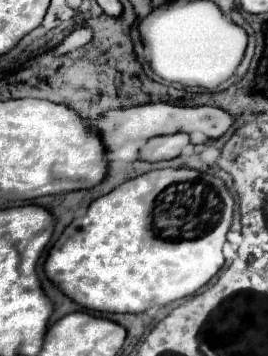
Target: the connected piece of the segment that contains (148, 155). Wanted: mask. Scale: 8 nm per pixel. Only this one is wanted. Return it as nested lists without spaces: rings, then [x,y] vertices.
[[[174,133],[174,135],[158,135],[154,139],[148,139],[146,145],[140,147],[140,159],[142,161],[164,161],[174,159],[182,153],[184,145],[188,145],[186,133]]]

